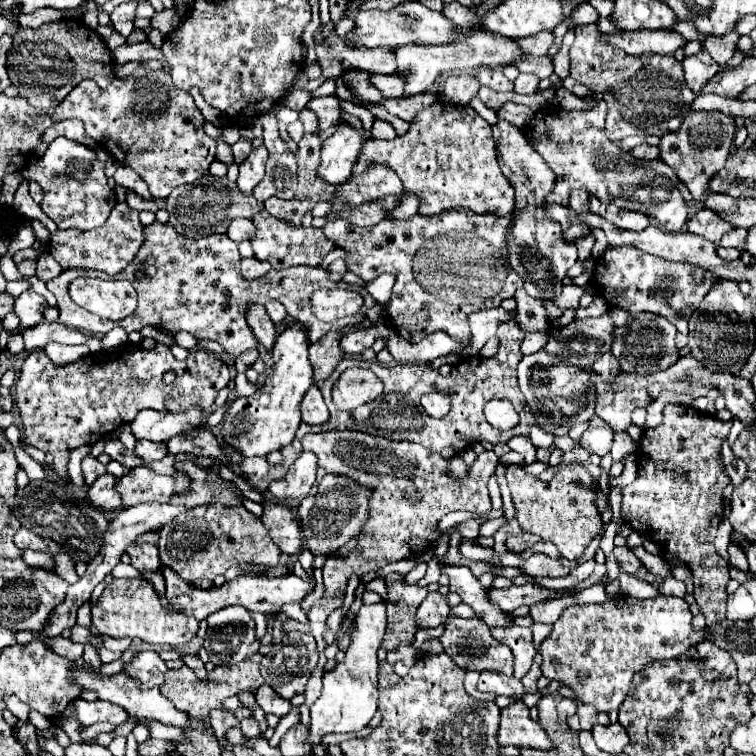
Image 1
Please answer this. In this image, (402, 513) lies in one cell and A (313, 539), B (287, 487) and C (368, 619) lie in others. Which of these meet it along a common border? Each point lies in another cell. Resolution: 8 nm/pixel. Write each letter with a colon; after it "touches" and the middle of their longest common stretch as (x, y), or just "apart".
A: touches (359, 485)
B: touches (314, 454)
C: apart

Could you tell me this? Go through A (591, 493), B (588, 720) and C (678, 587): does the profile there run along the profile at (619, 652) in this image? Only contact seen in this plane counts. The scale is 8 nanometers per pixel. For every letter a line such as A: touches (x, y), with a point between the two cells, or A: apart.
A: apart
B: touches (593, 707)
C: touches (671, 595)

